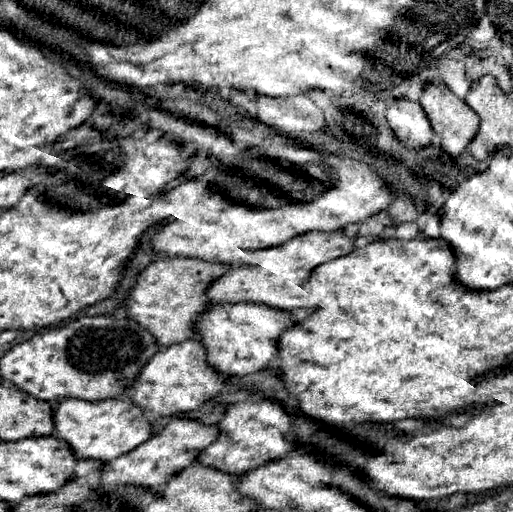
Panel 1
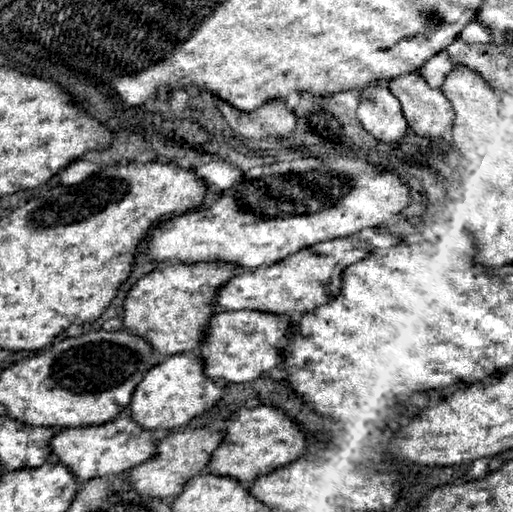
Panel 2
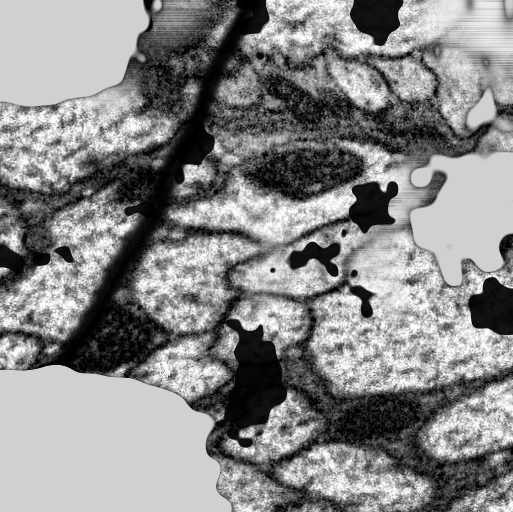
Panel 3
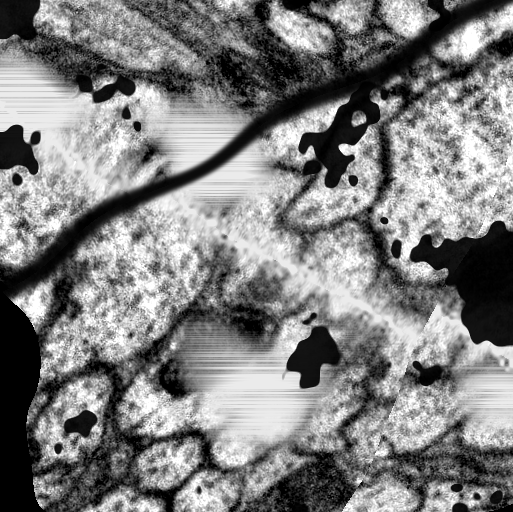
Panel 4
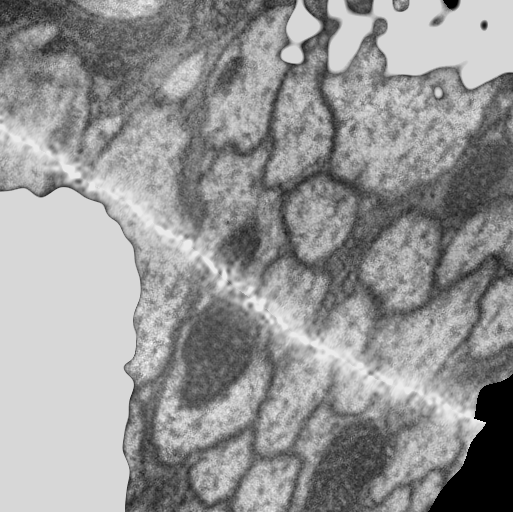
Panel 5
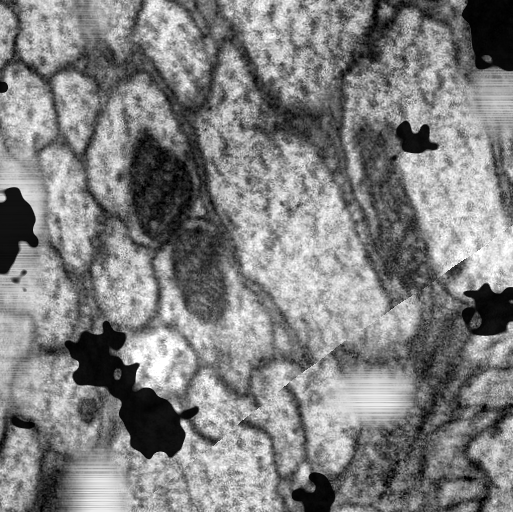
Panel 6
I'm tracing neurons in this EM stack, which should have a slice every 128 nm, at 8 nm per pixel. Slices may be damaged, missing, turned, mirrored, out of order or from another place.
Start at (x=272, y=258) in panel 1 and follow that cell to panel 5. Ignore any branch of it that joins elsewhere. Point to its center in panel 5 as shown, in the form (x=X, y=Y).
(x=303, y=128)

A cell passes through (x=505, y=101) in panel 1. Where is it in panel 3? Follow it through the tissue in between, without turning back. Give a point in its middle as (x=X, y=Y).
(x=461, y=103)

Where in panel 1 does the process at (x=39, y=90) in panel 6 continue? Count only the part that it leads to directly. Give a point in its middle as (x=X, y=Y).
(x=14, y=472)

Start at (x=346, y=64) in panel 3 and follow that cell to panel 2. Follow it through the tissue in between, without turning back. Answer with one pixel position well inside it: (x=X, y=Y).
(x=380, y=112)

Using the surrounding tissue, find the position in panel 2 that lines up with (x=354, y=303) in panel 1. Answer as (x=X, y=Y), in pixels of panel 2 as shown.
(x=354, y=317)

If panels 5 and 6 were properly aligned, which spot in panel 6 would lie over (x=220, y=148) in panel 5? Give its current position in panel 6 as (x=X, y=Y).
(x=270, y=324)

